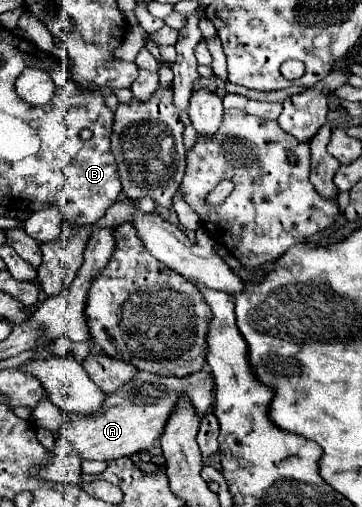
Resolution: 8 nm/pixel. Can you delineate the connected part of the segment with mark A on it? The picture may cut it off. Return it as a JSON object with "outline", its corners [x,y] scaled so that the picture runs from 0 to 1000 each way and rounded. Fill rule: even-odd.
{"outline":[[[558,728],[514,744],[442,744],[431,736],[381,732],[370,748],[348,755],[348,763],[331,763],[331,771],[293,779],[276,811],[260,811],[254,819],[182,819],[182,830],[160,850],[155,886],[144,890],[138,909],[127,917],[110,917],[99,937],[127,953],[210,957],[227,953],[221,913],[232,905],[309,909],[414,886],[453,850],[453,838],[492,783],[508,775],[541,803],[541,815],[558,822],[591,791],[591,748],[580,732]]]}

